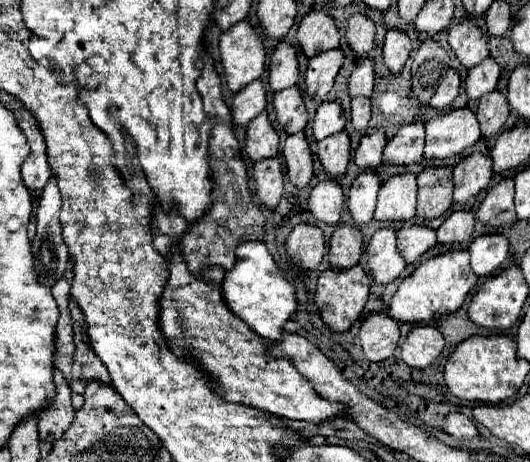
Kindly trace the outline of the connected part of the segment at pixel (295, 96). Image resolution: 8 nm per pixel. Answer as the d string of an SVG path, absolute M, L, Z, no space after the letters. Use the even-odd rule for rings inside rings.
M299 85L275 93L275 111L277 111L277 121L289 135L305 129L307 107Z

